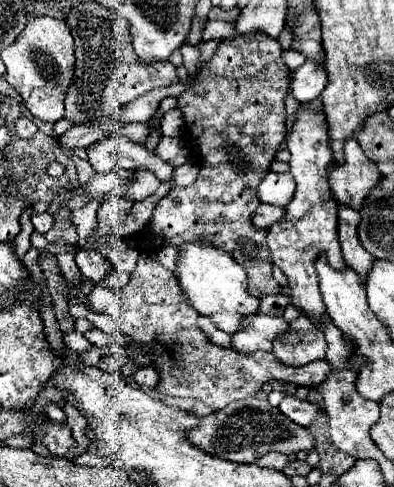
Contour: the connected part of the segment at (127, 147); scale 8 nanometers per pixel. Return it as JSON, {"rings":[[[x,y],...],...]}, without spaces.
{"rings":[[[109,136],[97,142],[93,148],[87,148],[89,162],[97,172],[125,170],[129,164],[143,164],[145,168],[145,152],[145,146],[133,144],[121,136]]]}

